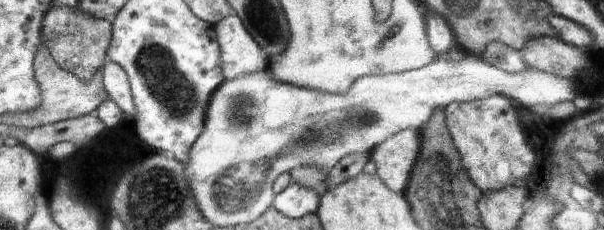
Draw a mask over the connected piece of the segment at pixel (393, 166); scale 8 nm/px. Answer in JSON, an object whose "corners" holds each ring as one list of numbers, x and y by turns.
{"corners":[[405,129,378,144,370,154,376,164,376,175,393,192,407,188,411,168,421,152,421,136,417,129]]}

